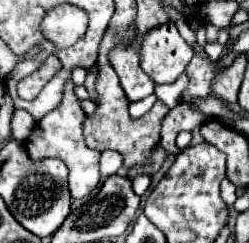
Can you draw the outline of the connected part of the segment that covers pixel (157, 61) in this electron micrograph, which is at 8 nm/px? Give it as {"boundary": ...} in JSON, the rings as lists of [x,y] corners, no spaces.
{"boundary":[[[163,24],[143,34],[139,62],[155,84],[173,84],[193,58],[191,46],[179,36],[175,24]]]}

